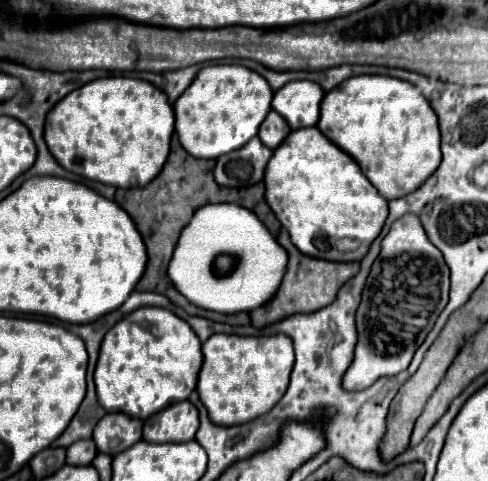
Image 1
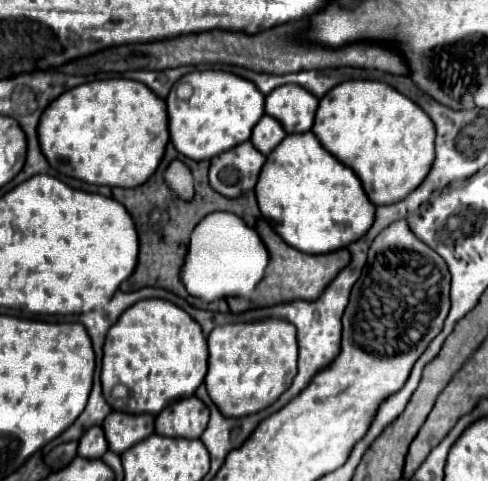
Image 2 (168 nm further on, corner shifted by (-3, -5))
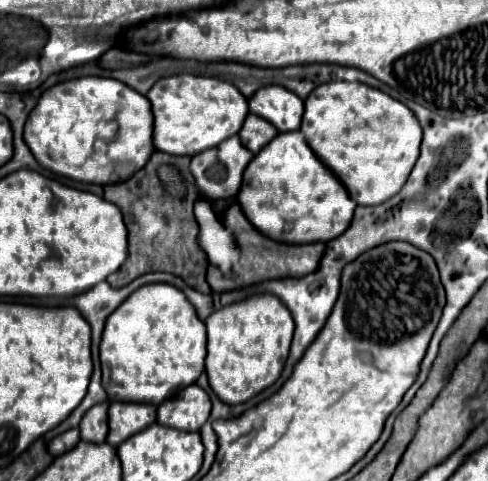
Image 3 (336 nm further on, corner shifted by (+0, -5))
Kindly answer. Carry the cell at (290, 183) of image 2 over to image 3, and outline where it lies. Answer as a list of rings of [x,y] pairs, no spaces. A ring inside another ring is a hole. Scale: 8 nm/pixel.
[[[299,131],[275,135],[251,159],[237,201],[255,229],[273,241],[287,243],[327,243],[339,237],[349,227],[357,207],[339,179],[307,147]]]

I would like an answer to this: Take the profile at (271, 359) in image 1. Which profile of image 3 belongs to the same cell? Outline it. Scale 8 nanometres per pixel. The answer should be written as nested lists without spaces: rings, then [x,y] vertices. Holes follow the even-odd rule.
[[[271,293],[249,295],[243,301],[225,305],[223,309],[211,313],[205,321],[207,325],[207,359],[205,371],[209,383],[221,401],[229,405],[245,403],[247,399],[261,393],[265,387],[273,385],[285,359],[289,355],[294,333],[294,321],[283,301]]]

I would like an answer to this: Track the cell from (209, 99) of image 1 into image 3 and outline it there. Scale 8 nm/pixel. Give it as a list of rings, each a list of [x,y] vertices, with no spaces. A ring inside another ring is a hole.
[[[173,75],[159,79],[147,93],[153,111],[153,145],[169,155],[195,155],[235,135],[247,113],[247,99],[235,85],[201,75]]]

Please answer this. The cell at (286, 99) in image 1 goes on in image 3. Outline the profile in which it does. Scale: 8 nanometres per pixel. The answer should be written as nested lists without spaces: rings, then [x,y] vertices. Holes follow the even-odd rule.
[[[279,85],[261,87],[249,101],[249,113],[255,113],[281,131],[297,131],[303,117],[303,99]]]

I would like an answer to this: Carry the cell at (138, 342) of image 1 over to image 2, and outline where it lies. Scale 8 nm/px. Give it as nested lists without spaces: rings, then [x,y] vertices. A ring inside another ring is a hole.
[[[144,299],[144,301],[134,303],[130,309],[126,309],[106,335],[102,373],[100,373],[102,393],[114,411],[124,411],[124,413],[132,413],[132,415],[140,415],[140,413],[158,415],[168,403],[172,403],[176,399],[192,397],[194,391],[202,385],[206,369],[208,369],[208,345],[206,345],[206,337],[202,335],[200,325],[186,311],[182,311],[180,307],[176,307],[170,301]],[[118,383],[128,387],[128,391],[130,391],[128,399],[110,397],[112,387]]]

